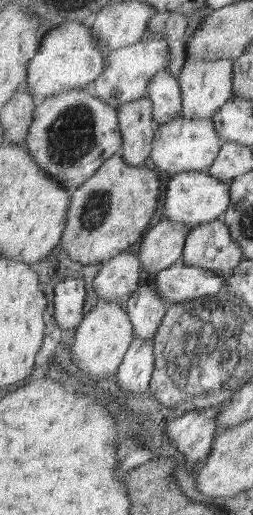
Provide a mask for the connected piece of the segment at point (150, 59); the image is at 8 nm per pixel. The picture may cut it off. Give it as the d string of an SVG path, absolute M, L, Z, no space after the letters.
M156 30L151 31L151 35L139 43L110 51L106 56L106 69L90 87L94 90L94 96L102 98L104 102L108 102L114 108L119 108L126 102L132 102L147 96L148 91L150 91L148 85L152 83L152 78L166 70L170 66L170 61L172 61L170 44Z

